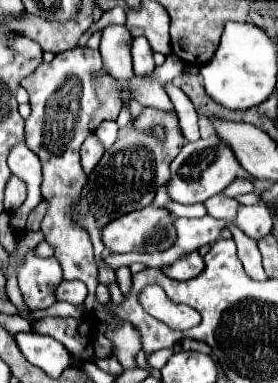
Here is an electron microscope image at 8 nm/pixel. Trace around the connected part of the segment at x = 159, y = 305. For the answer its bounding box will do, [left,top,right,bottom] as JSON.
[139,285,201,331]

